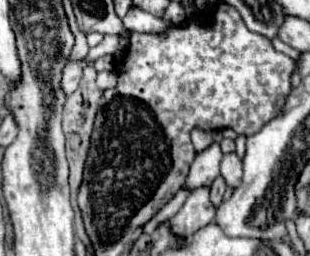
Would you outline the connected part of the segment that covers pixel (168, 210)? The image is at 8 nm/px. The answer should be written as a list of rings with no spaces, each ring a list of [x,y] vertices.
[[[188,187],[180,189],[180,191],[178,191],[178,193],[176,193],[176,195],[174,195],[174,197],[172,197],[172,199],[170,199],[170,201],[168,201],[160,211],[158,211],[158,213],[156,213],[156,217],[154,217],[154,219],[150,219],[150,221],[148,221],[148,225],[144,225],[144,233],[148,233],[148,235],[150,235],[150,233],[152,233],[152,231],[162,223],[162,221],[172,219],[172,217],[180,211],[180,207],[184,205],[184,201],[186,201],[186,197],[188,197],[188,195],[190,195],[190,189],[188,189]]]

